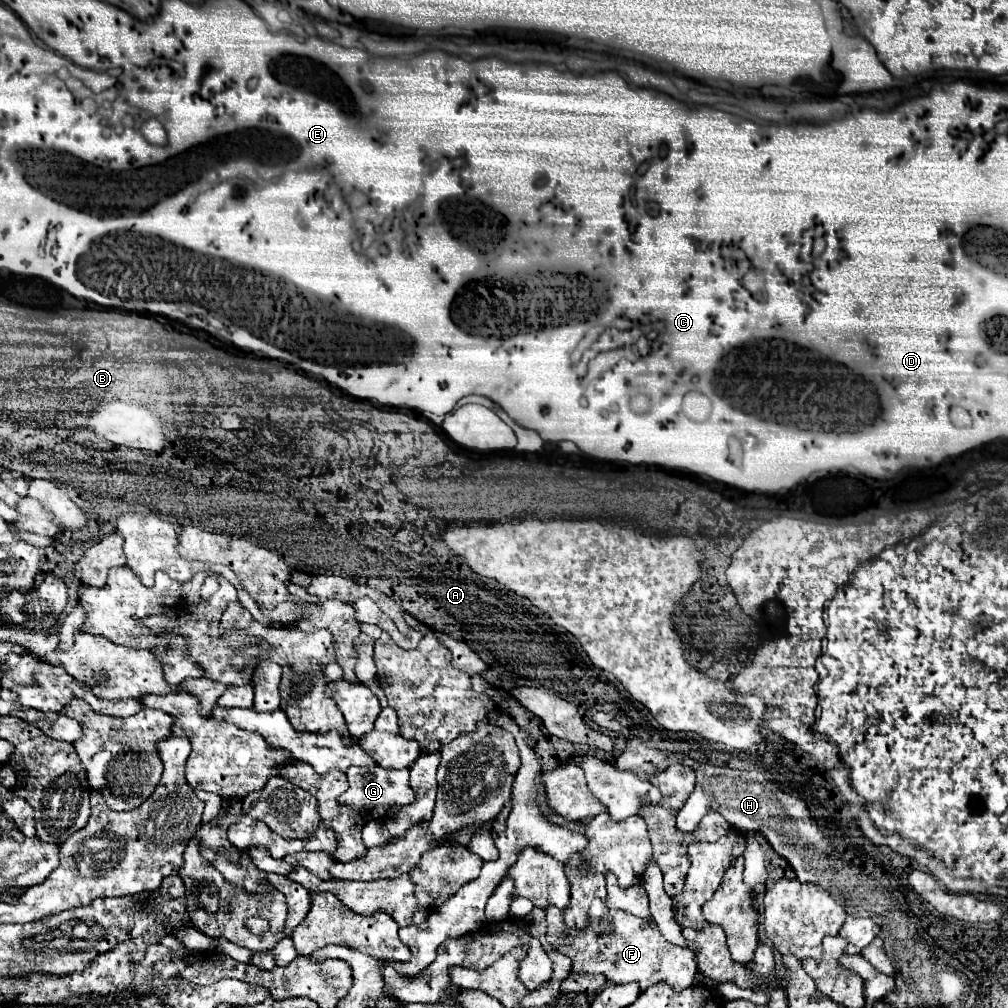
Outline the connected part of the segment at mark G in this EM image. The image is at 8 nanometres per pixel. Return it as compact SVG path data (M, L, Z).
M351 766L347 770L347 778L349 778L349 790L341 796L341 802L357 806L365 820L383 818L393 806L405 806L415 800L415 792L409 786L409 768L391 770L377 766L377 770L365 770L359 766Z

